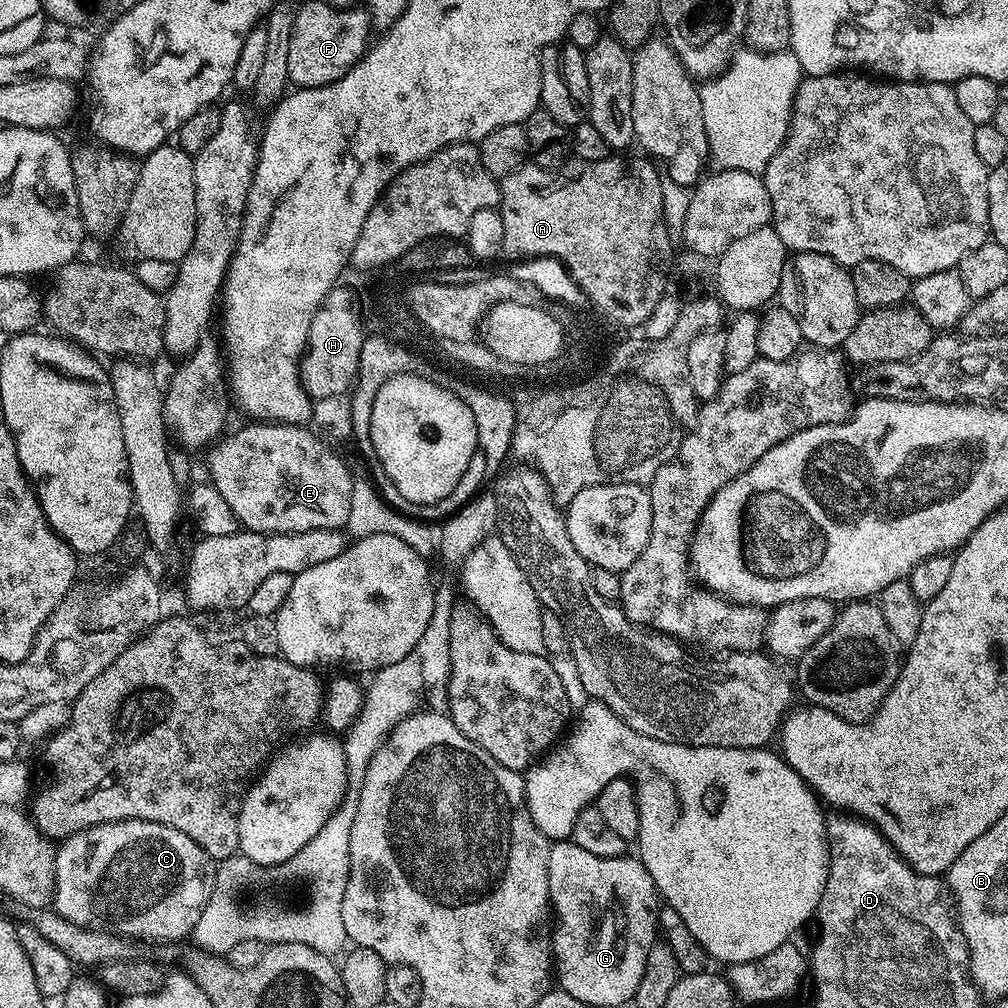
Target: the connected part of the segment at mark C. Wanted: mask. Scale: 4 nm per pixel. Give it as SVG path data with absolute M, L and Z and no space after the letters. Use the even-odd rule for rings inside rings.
M130 820L125 823L125 826L121 826L119 823L107 825L107 828L101 826L95 829L96 841L93 844L92 836L91 831L69 836L56 849L56 883L51 898L56 913L83 928L115 932L118 936L131 938L137 942L149 942L148 940L152 940L151 942L180 942L183 941L183 936L185 938L191 937L193 930L196 928L196 923L202 918L204 907L208 905L208 900L212 897L214 891L214 864L213 861L208 859L208 855L200 849L199 845L188 838L186 834L170 827L168 824L159 824L150 820ZM100 892L102 895L108 896L108 900L100 900Z

